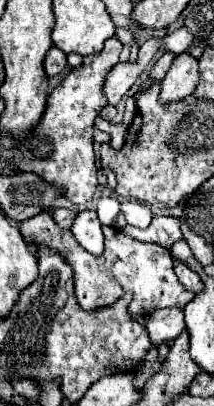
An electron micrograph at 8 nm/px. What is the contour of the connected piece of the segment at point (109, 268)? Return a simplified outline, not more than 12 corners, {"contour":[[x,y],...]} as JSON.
{"contour":[[50,213],[18,223],[26,243],[60,253],[84,311],[132,291],[128,315],[194,299],[170,251],[102,227],[90,255]]}

